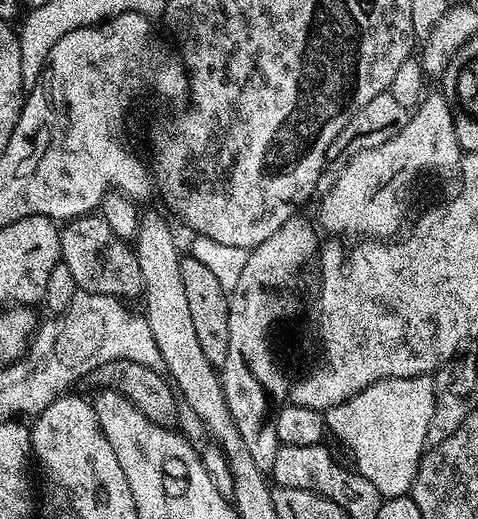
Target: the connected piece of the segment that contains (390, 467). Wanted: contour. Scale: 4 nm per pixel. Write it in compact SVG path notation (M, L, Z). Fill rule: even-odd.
M429 375L409 376L395 380L381 380L368 386L363 392L357 392L352 398L326 409L326 426L331 437L335 436L348 451L354 455L353 467L384 498L404 496L409 493L412 482L416 478L418 463L427 451L426 435L428 422L432 422L434 409L434 381Z

